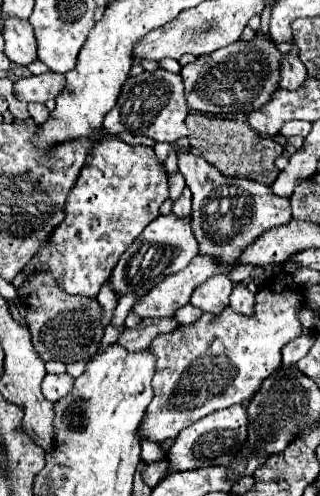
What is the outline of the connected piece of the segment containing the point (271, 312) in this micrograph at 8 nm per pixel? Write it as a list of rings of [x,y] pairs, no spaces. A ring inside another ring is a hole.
[[[284,263],[280,275],[260,285],[256,295],[260,307],[256,307],[252,317],[242,317],[226,307],[220,315],[204,313],[196,323],[178,325],[172,333],[154,337],[148,347],[156,357],[156,373],[152,381],[154,399],[138,425],[140,439],[170,445],[182,429],[198,419],[252,399],[262,379],[278,369],[280,349],[302,333],[296,311],[304,303],[304,293],[292,281],[294,269],[296,265]]]

